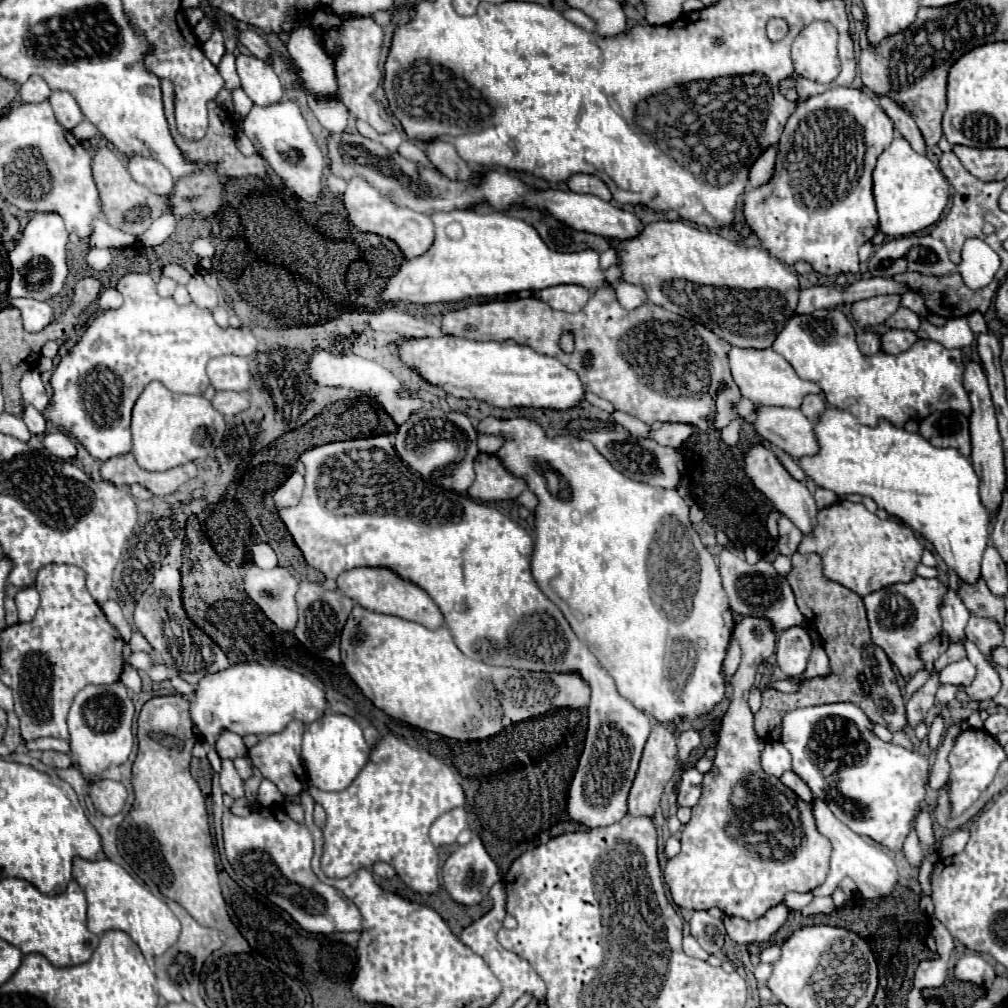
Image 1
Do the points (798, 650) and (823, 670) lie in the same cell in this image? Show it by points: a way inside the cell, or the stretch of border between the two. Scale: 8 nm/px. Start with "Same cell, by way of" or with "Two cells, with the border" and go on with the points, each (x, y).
Two cells, with the border (788, 678), (790, 675), (799, 675), (805, 671), (815, 641)

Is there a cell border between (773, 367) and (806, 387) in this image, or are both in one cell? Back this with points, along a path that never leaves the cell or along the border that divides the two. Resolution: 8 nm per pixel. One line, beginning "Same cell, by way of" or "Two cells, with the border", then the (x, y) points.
Same cell, by way of (788, 383)

